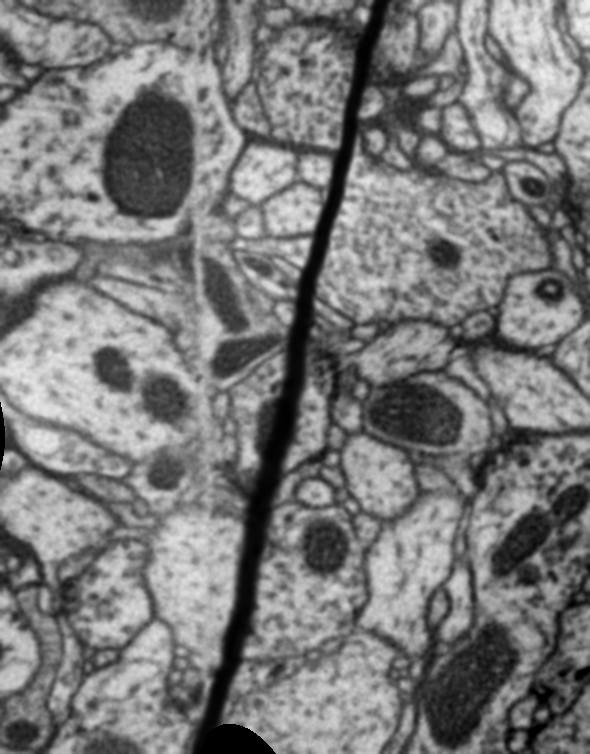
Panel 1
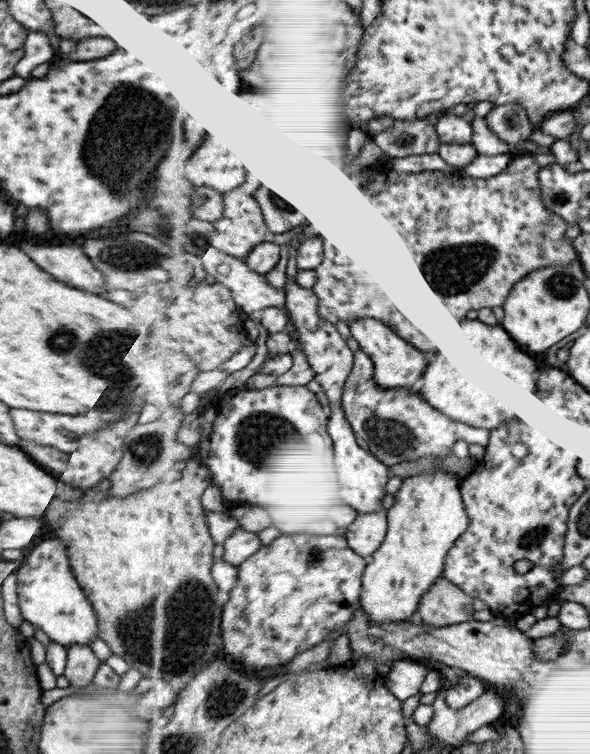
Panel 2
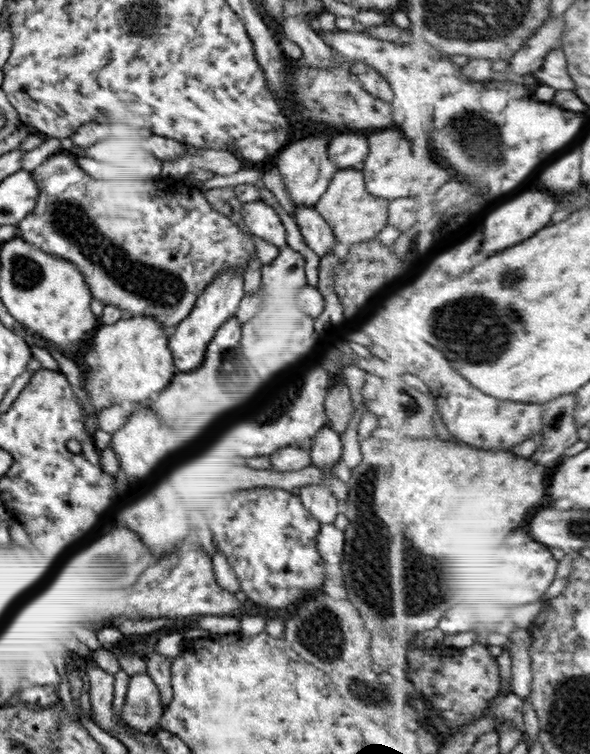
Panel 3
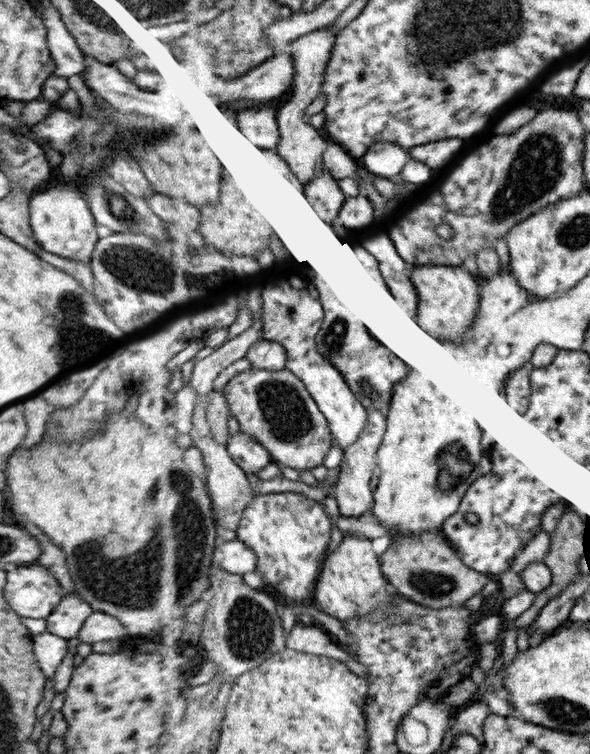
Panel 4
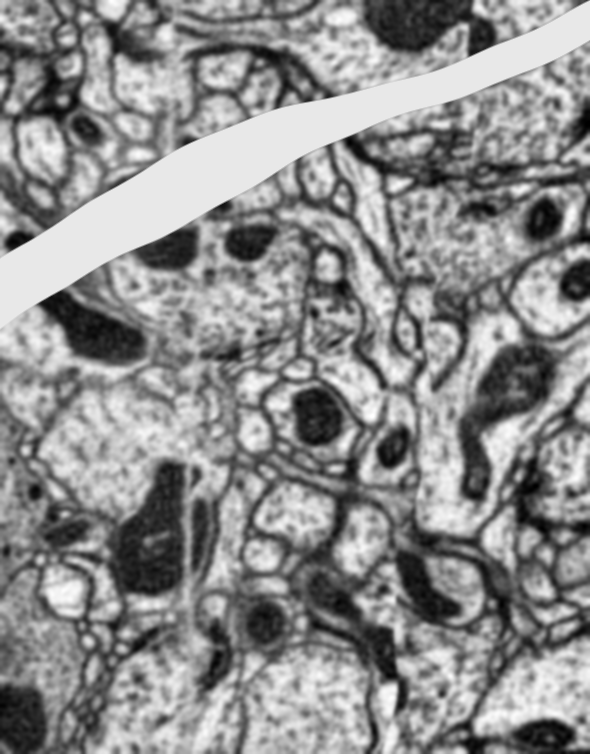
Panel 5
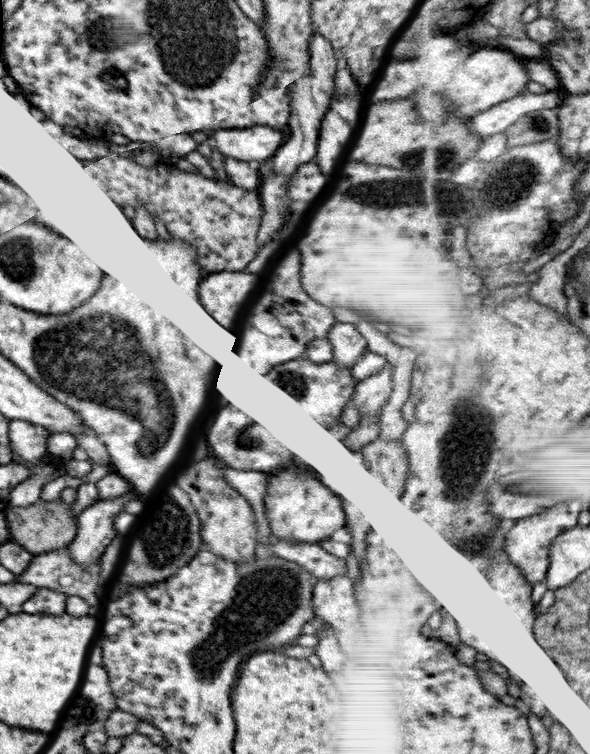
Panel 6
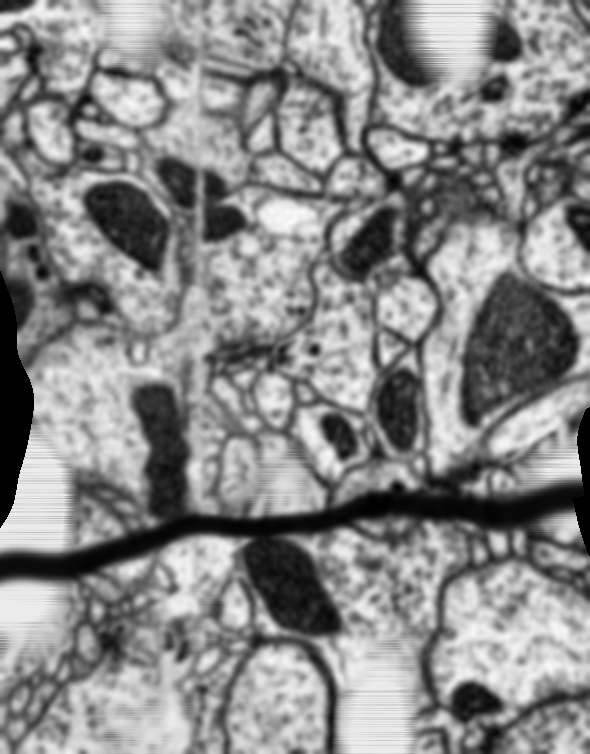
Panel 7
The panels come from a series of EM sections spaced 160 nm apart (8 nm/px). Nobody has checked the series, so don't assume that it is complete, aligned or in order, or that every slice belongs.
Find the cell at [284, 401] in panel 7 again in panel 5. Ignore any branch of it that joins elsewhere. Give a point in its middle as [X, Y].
[286, 352]

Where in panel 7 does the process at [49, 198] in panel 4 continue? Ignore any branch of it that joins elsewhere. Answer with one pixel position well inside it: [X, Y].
[47, 128]

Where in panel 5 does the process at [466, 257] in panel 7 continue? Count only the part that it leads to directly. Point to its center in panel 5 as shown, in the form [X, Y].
[465, 436]

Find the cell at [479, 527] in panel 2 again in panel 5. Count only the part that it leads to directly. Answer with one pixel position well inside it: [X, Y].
[567, 481]

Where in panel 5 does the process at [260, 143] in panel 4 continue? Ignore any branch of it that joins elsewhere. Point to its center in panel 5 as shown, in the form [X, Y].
[225, 72]

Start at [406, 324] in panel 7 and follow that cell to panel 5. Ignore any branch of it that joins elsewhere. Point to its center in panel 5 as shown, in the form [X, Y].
[432, 345]

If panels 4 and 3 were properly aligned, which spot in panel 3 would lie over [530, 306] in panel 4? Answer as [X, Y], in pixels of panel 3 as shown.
[69, 337]

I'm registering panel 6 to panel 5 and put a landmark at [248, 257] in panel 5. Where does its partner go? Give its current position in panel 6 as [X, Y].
[374, 215]

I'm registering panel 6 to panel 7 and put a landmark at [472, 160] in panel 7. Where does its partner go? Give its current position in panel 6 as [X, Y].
[179, 147]

